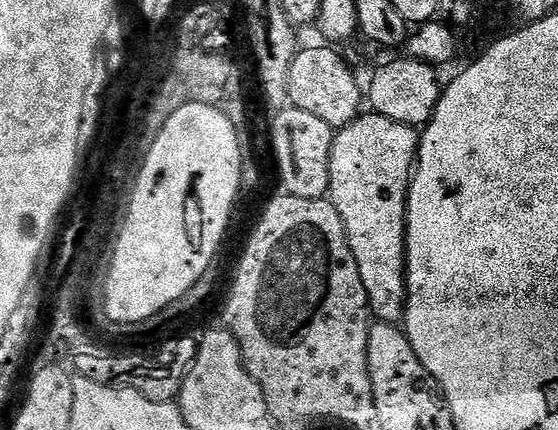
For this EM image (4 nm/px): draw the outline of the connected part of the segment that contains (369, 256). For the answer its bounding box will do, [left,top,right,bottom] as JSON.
[328,114,419,322]

